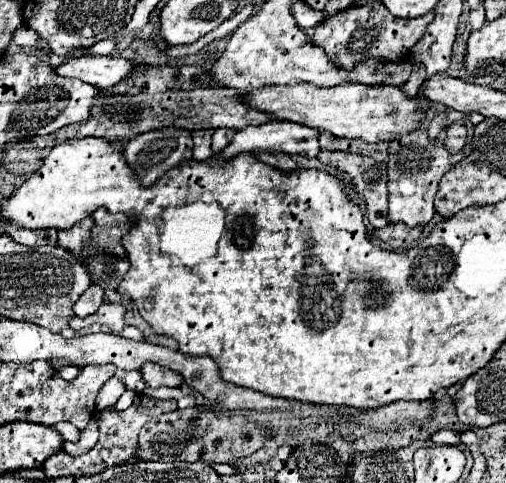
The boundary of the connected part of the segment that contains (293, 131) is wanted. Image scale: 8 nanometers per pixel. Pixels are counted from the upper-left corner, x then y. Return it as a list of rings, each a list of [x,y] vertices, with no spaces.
[[[268,121],[258,127],[248,127],[236,131],[232,143],[220,151],[220,157],[232,159],[242,151],[270,151],[288,155],[316,157],[320,151],[318,129],[308,129],[306,125],[296,125],[290,121]]]

